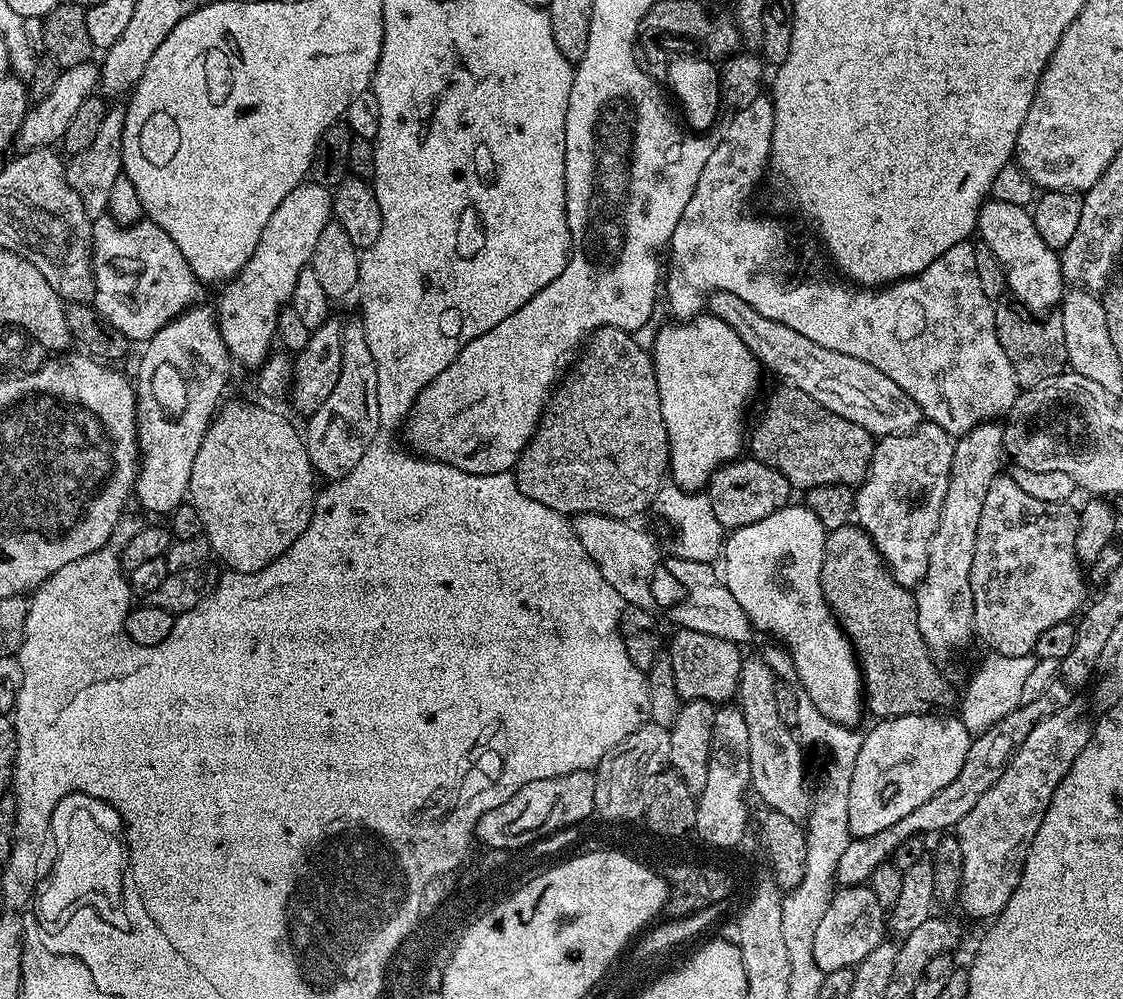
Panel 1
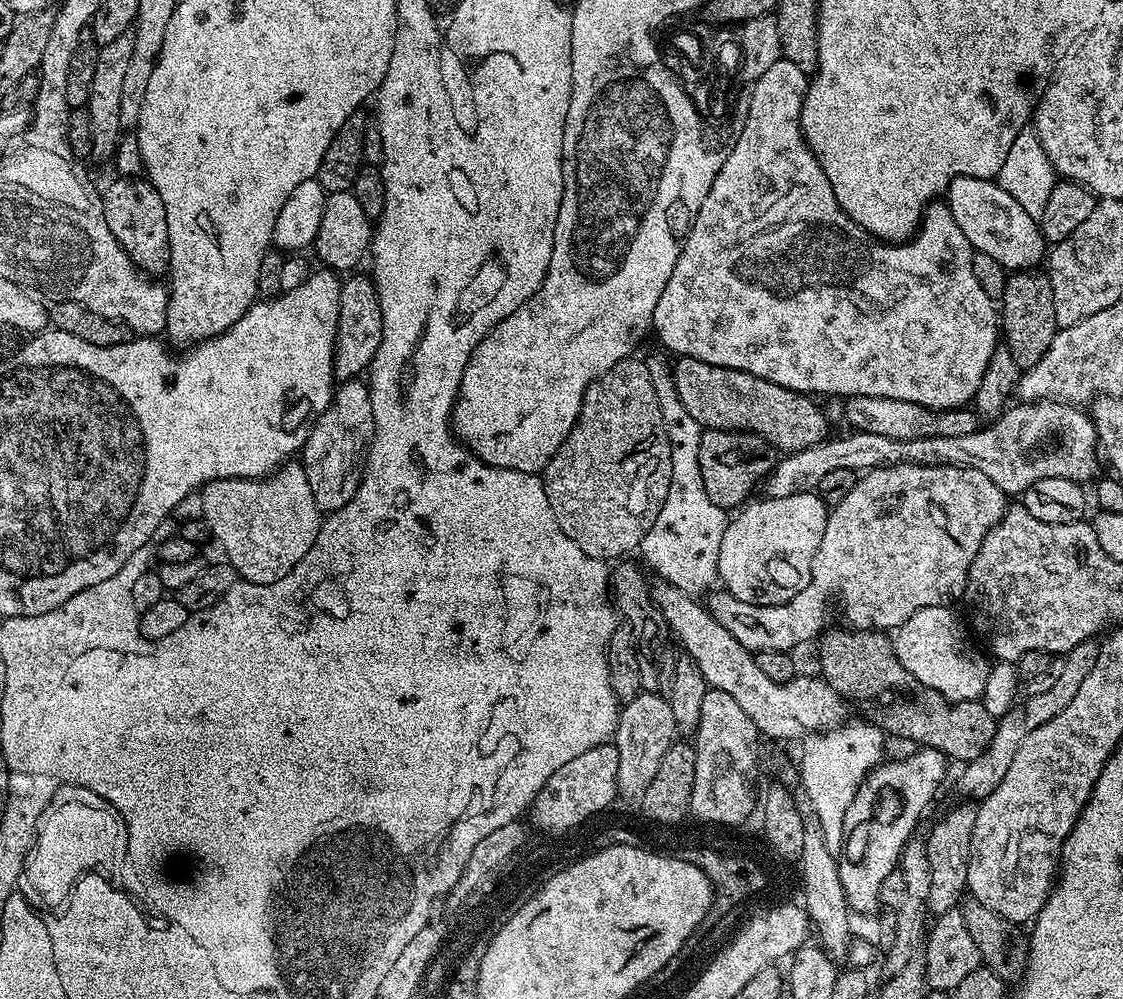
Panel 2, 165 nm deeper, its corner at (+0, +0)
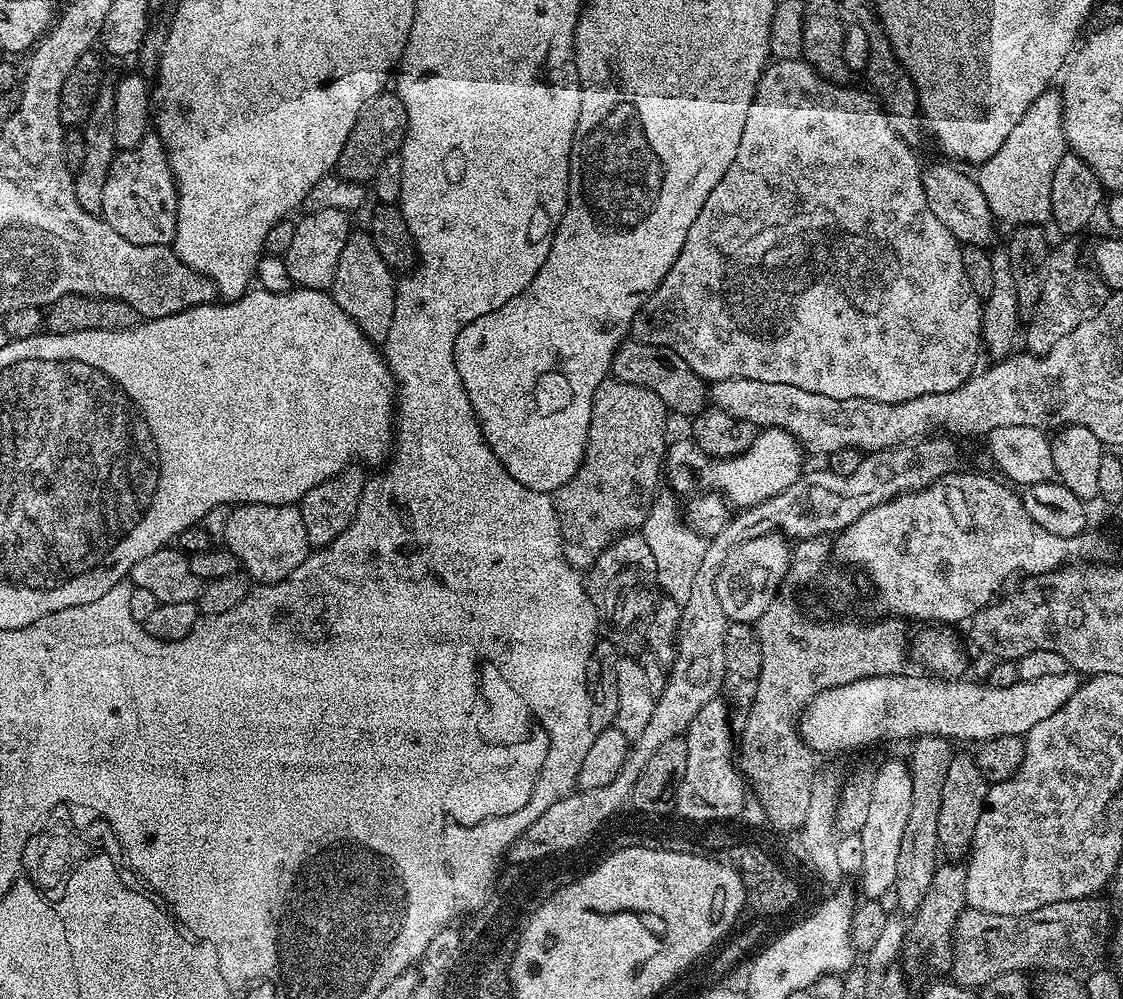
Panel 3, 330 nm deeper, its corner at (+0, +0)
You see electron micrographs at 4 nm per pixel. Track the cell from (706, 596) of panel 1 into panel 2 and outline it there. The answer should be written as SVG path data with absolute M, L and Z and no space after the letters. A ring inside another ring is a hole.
M934 463L899 464L889 468L873 468L857 479L854 490L850 490L850 494L846 494L846 498L842 498L842 502L831 505L826 530L822 534L822 542L818 542L814 575L811 582L794 599L774 606L758 606L757 604L742 602L738 598L734 598L734 594L730 594L727 590L719 590L720 592L714 593L709 600L706 600L706 607L711 612L712 617L722 626L726 626L726 630L730 630L730 634L734 634L734 638L738 638L738 642L742 642L742 646L753 654L765 652L766 650L792 652L796 650L799 644L804 644L807 640L813 639L812 641L815 641L825 631L826 625L824 623L828 620L828 608L834 607L835 604L837 610L844 615L845 621L843 620L843 623L849 629L889 630L888 628L890 628L890 630L897 630L912 614L917 614L918 610L922 610L923 607L947 605L952 602L955 596L956 599L963 597L964 587L968 585L970 566L974 562L974 554L978 554L978 546L982 546L984 535L1004 516L1006 507L1006 501L1004 500L1006 500L1006 494L1002 490L998 490L998 486L994 486L994 482L990 482L990 478L986 478L986 474L982 474L982 470L971 466Z

